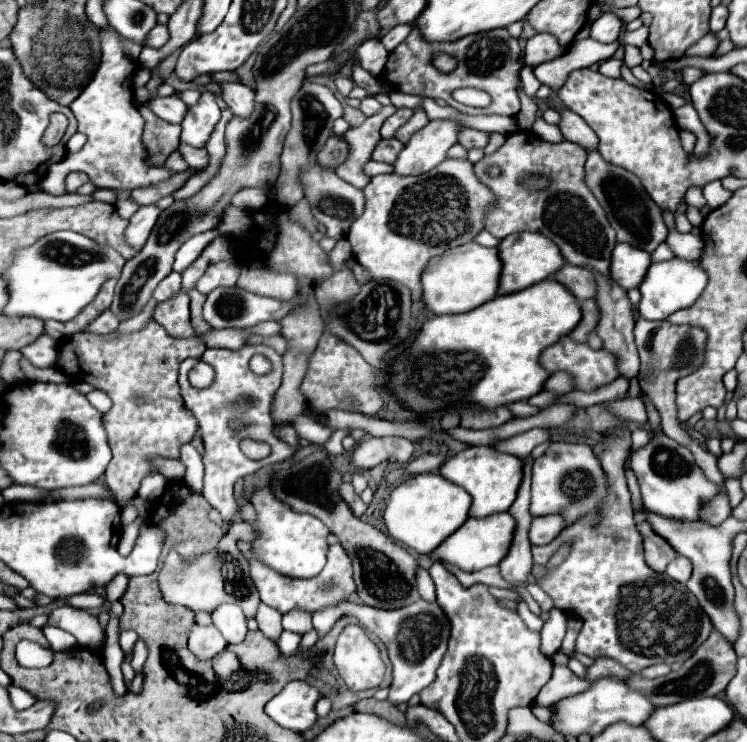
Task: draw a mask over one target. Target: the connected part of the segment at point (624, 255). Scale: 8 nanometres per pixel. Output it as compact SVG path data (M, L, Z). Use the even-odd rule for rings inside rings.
M617 242L611 256L611 278L625 290L637 288L651 264L651 256L629 244Z

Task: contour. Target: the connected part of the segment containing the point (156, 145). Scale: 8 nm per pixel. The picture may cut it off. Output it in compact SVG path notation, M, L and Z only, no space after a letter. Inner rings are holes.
M139 106L139 112L145 118L143 130L143 146L147 150L145 162L165 166L169 154L177 150L181 144L181 126L163 122L147 106Z

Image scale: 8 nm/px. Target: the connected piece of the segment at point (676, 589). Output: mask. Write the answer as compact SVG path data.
M617 428L613 432L605 434L603 446L593 446L595 454L601 460L601 466L607 476L609 494L603 502L603 520L597 528L589 526L589 520L581 520L573 524L571 528L563 530L553 542L545 546L531 546L533 552L533 564L545 566L553 552L561 548L563 544L569 544L569 556L559 564L559 568L551 568L545 576L529 576L529 584L537 584L555 604L555 608L563 612L577 614L583 620L583 628L577 636L577 652L587 654L591 658L597 656L609 656L617 660L621 666L629 668L631 672L639 672L651 664L673 664L673 662L685 662L711 634L713 626L709 616L701 610L697 604L697 598L687 590L685 584L679 584L675 580L669 580L665 574L653 572L645 560L643 560L643 538L637 530L637 524L633 520L633 508L631 508L631 494L625 482L625 458L631 450L631 434L623 428Z

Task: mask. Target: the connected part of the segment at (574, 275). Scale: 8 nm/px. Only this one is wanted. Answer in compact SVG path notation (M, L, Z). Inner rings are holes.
M565 264L553 274L553 280L563 284L577 300L593 298L595 296L595 280L587 268Z

